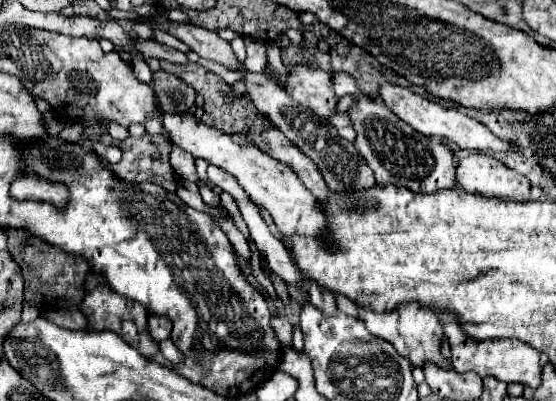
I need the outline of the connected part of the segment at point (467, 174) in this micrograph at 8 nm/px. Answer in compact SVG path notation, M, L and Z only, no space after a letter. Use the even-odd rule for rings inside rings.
M475 153L459 161L457 183L467 193L483 197L499 197L511 201L529 201L529 179L521 173L505 167L491 155Z

